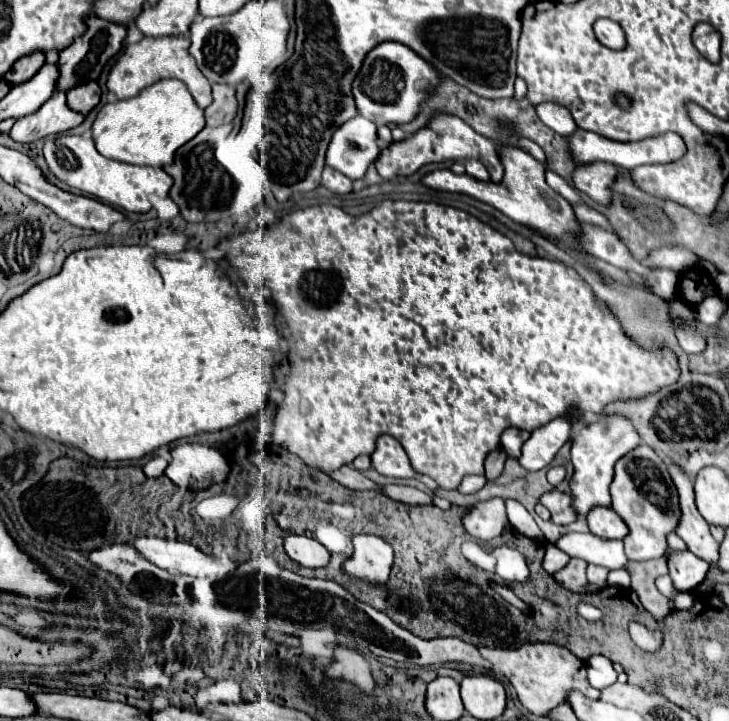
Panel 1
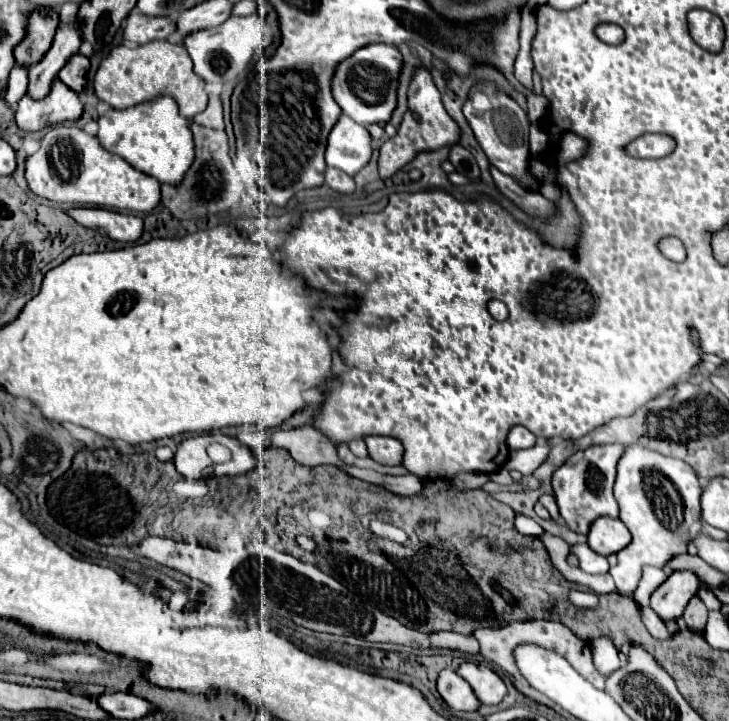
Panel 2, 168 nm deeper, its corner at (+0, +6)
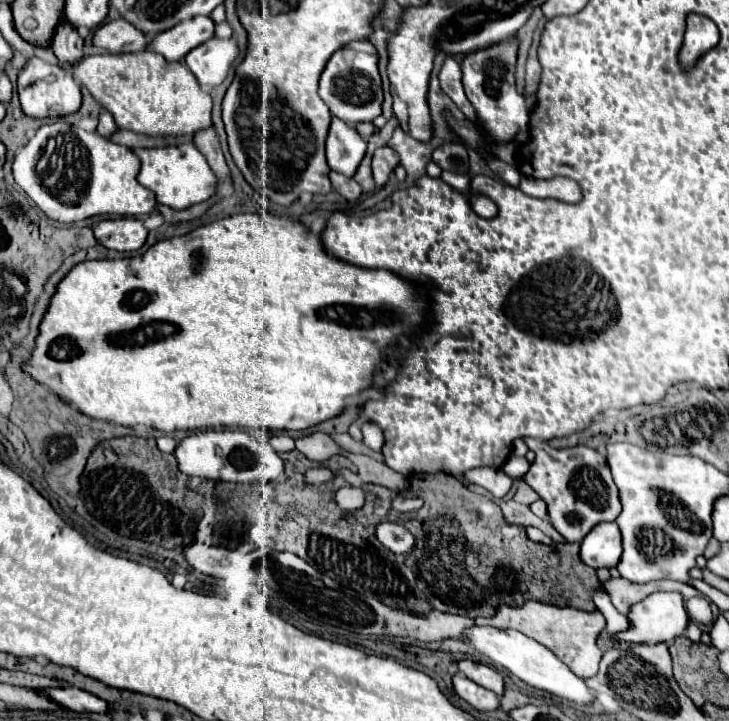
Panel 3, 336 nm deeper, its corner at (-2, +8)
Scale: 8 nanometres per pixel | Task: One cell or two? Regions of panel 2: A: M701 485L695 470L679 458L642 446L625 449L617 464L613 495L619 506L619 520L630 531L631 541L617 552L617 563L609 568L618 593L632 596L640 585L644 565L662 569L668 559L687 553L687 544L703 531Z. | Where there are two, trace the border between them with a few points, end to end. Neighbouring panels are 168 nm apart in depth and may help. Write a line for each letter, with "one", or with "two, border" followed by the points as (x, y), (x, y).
A: one

